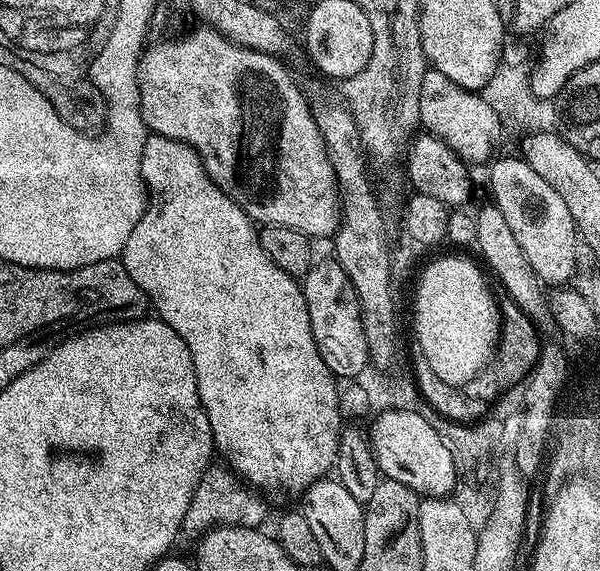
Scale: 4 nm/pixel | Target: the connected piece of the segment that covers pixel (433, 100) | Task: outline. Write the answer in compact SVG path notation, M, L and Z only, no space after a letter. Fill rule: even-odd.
M433 68L427 69L424 80L420 84L420 126L425 133L439 138L452 153L467 164L489 163L495 157L494 149L497 148L498 141L504 138L501 120L492 110L492 105L484 102L481 93L460 88L460 84L448 80L444 72Z

